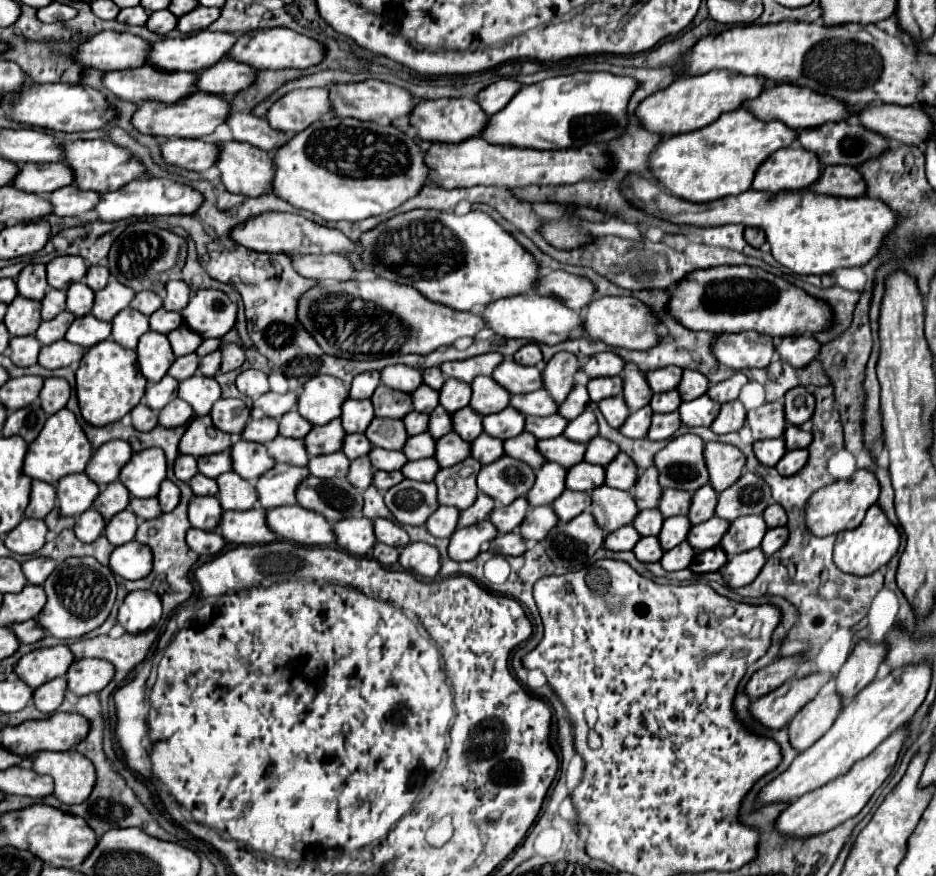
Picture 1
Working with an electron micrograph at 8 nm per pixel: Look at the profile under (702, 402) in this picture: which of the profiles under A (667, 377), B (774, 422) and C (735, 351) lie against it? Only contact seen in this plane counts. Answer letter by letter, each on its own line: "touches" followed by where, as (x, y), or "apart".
A: apart
B: apart
C: apart

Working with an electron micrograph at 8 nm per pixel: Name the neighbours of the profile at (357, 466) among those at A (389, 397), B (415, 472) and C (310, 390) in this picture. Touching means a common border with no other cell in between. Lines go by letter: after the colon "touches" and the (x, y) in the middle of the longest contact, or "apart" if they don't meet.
A: apart
B: apart
C: apart

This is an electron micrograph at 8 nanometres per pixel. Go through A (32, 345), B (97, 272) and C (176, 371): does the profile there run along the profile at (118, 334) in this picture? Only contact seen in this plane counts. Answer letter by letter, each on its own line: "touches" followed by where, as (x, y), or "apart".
A: apart
B: apart
C: apart

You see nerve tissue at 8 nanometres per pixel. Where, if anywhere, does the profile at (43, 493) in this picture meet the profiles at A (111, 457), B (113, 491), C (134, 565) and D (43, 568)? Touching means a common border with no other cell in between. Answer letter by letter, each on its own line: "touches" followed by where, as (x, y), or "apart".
A: apart
B: apart
C: apart
D: apart

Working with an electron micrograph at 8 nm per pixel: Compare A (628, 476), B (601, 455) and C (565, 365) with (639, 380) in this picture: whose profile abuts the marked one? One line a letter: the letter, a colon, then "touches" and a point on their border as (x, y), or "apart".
A: apart
B: apart
C: apart

